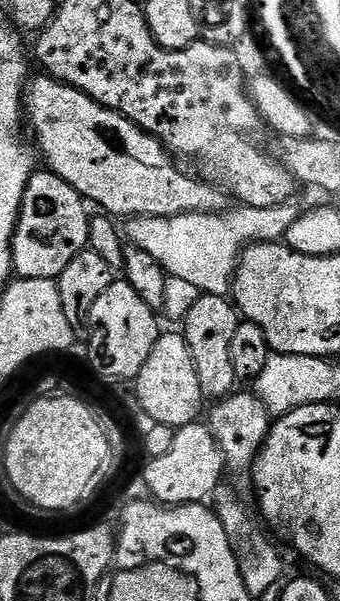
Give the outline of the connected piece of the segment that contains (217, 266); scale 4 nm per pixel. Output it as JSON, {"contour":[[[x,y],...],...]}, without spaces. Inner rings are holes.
{"contour":[[[296,202],[271,205],[271,209],[255,209],[244,205],[224,213],[192,211],[186,215],[171,217],[133,217],[128,220],[127,239],[132,246],[151,253],[165,274],[194,287],[202,295],[228,296],[233,290],[233,276],[242,251],[251,243],[275,243],[284,240],[285,234],[299,217]]]}

